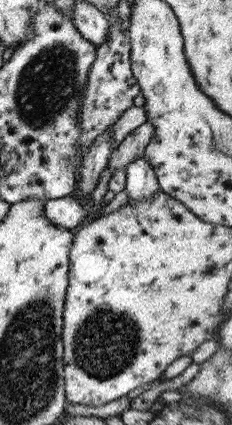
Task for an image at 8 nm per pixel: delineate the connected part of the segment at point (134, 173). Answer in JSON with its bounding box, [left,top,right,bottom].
[122,154,159,204]

